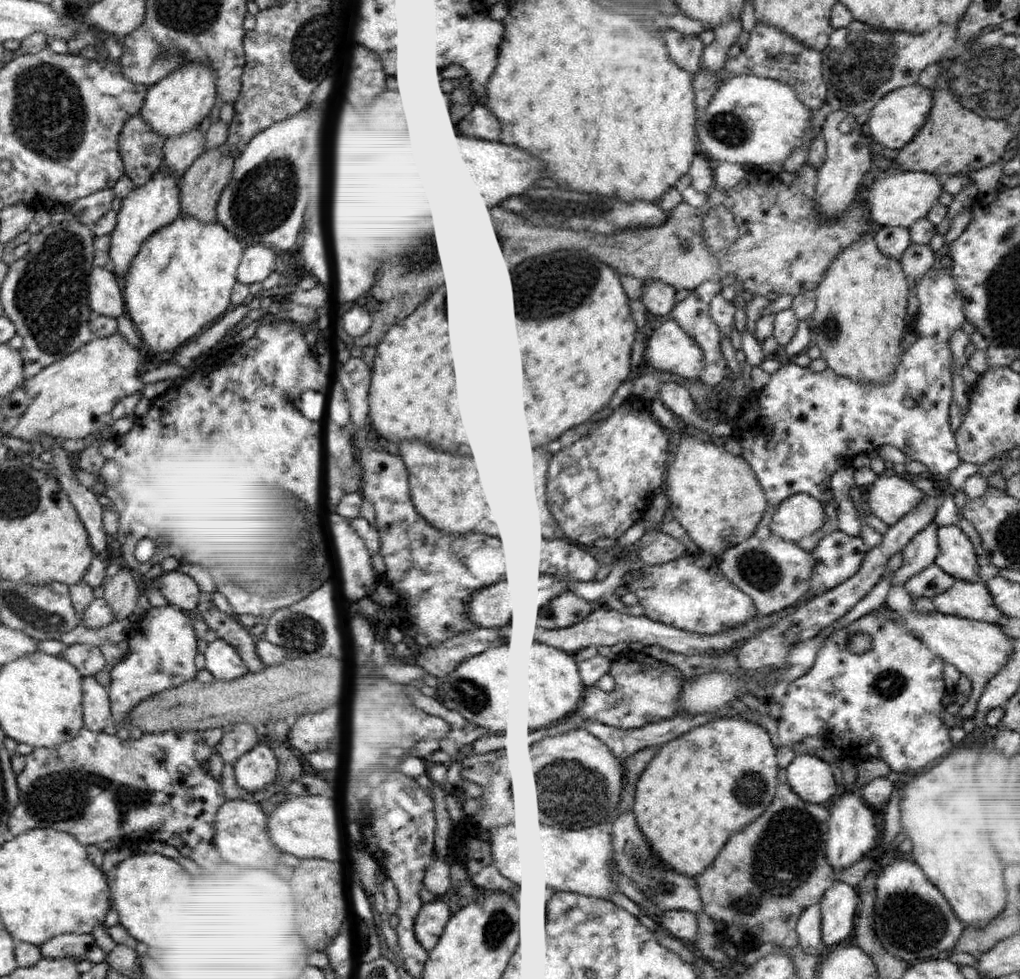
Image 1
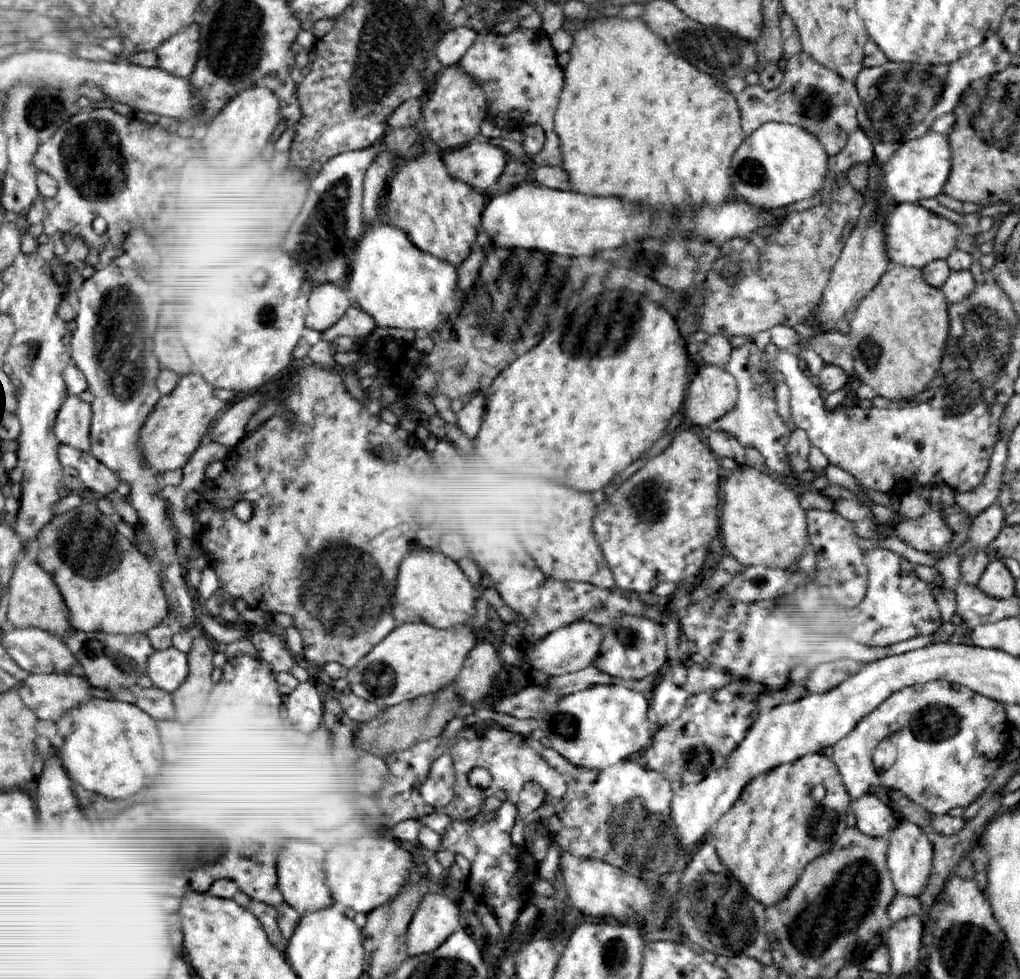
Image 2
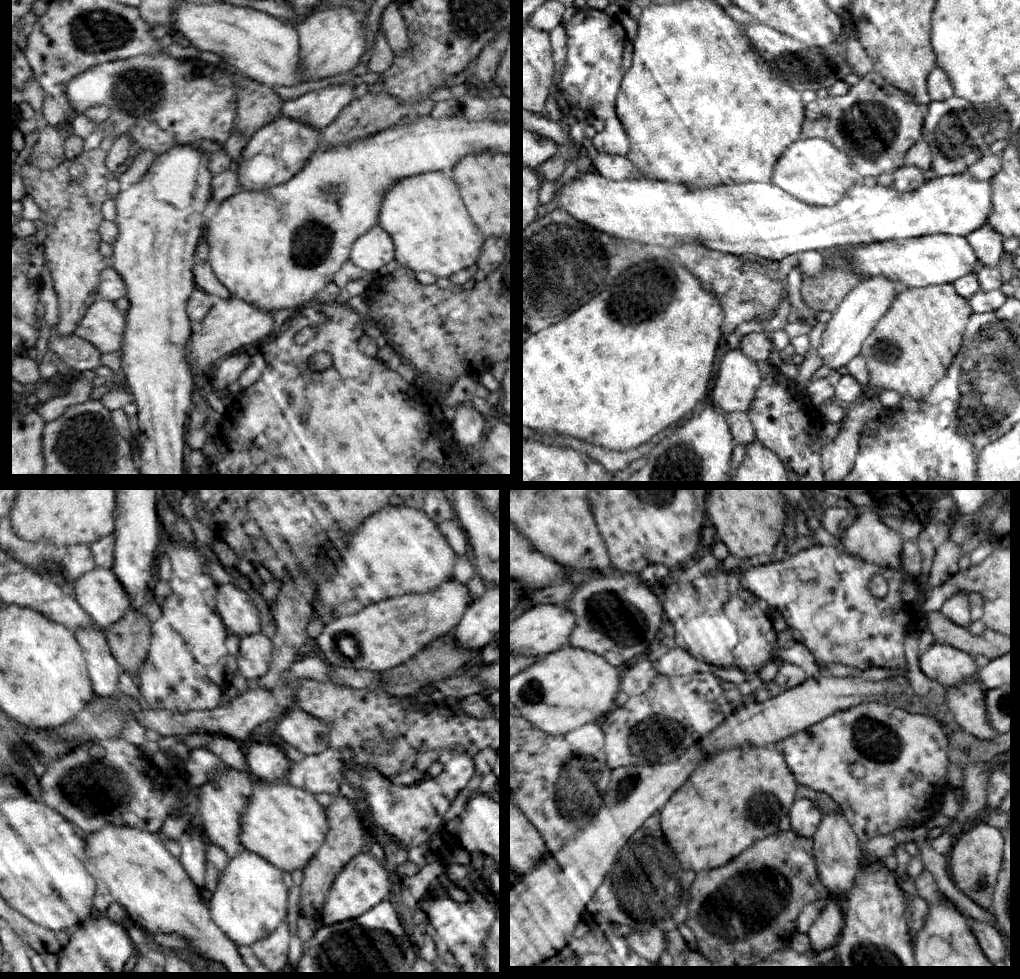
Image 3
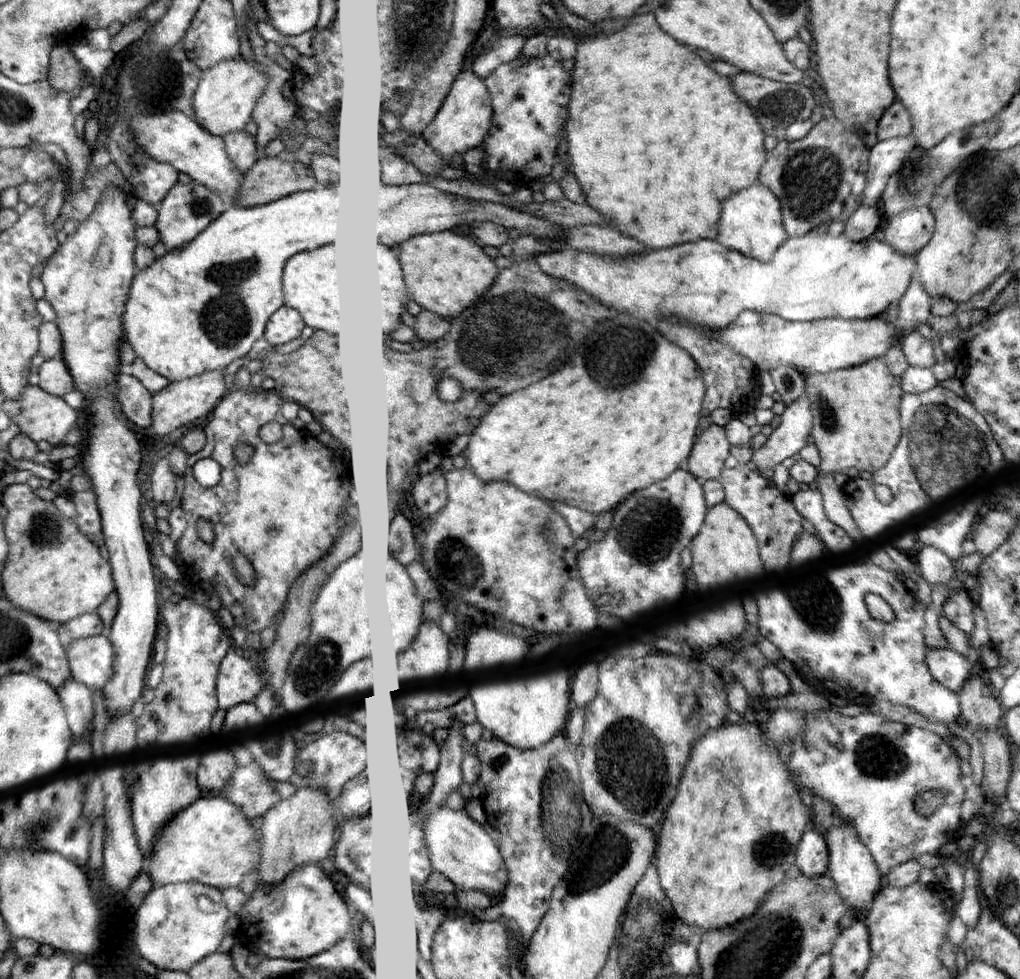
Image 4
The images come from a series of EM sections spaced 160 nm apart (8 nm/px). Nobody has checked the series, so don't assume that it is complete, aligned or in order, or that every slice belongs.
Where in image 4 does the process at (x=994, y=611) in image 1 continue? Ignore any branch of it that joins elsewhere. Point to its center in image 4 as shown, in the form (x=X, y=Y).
(x=947, y=667)

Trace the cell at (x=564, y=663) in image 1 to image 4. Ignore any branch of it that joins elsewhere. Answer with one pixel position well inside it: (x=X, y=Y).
(x=528, y=691)

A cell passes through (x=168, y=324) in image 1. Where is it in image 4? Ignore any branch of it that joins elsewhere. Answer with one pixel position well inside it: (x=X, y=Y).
(x=200, y=309)

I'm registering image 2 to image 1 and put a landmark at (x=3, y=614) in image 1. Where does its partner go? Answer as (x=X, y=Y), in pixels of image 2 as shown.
(x=96, y=668)

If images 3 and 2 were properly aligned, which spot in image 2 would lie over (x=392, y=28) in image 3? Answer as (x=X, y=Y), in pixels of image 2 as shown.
(x=309, y=78)

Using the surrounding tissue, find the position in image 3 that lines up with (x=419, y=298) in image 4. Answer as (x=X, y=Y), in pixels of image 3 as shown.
(x=473, y=229)

